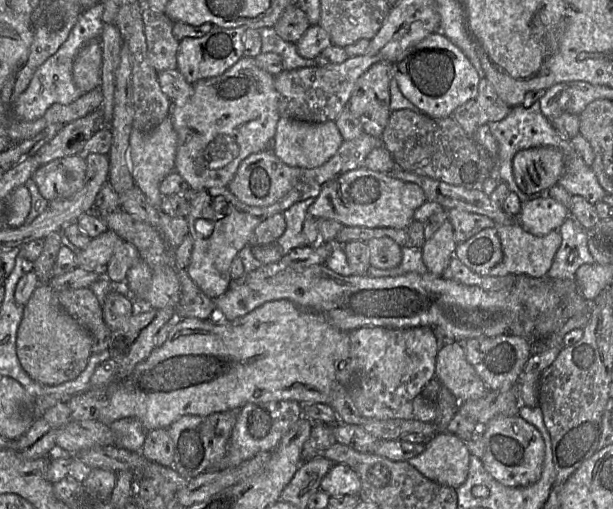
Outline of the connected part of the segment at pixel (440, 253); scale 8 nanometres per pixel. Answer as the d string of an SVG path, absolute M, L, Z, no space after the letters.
M447 219L421 248L428 272L435 276L443 276L454 256L456 246L453 226Z

